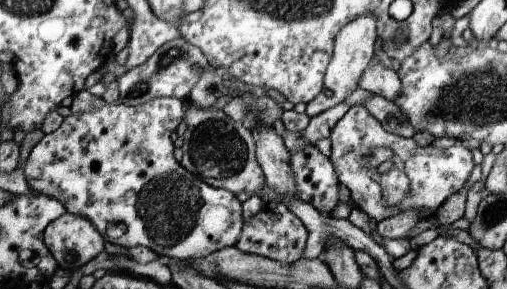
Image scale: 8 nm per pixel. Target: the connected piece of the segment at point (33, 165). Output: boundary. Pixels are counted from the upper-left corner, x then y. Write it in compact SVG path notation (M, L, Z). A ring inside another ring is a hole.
M157 97L141 106L105 103L105 106L64 118L54 132L45 133L31 150L24 167L28 186L39 194L58 199L67 212L89 219L111 244L126 250L143 245L159 256L194 262L217 250L237 244L243 215L237 195L203 182L173 158L171 134L185 116L181 99Z

